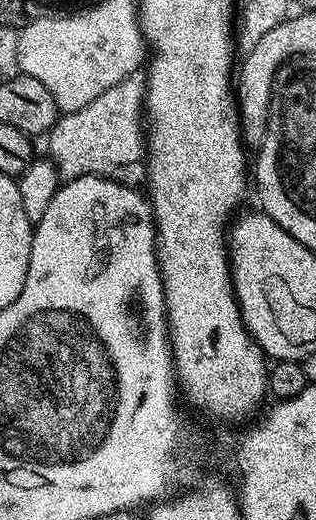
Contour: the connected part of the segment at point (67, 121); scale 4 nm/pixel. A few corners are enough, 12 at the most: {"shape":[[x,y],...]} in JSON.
{"shape":[[129,76],[50,127],[58,178],[145,153],[144,80]]}

